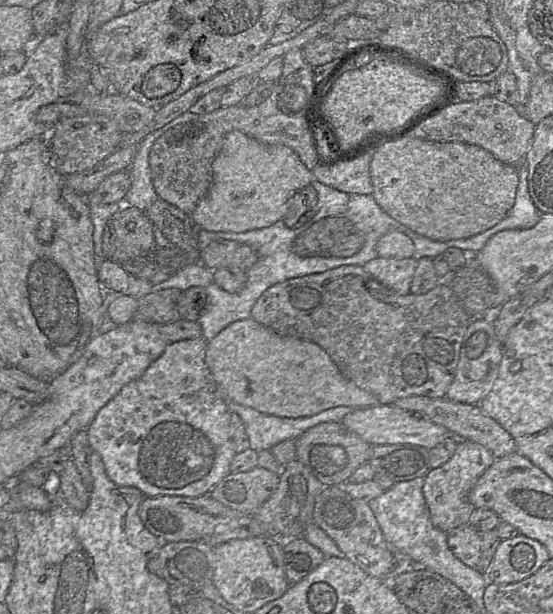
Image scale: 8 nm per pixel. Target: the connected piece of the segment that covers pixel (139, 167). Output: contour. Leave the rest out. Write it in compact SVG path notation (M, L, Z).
M186 112L161 129L149 134L138 146L136 155L127 170L131 186L124 199L124 204L132 207L136 207L141 211L144 211L158 199L158 195L155 192L151 179L151 168L149 163L150 151L155 142L168 130L189 122L198 117L197 115Z

